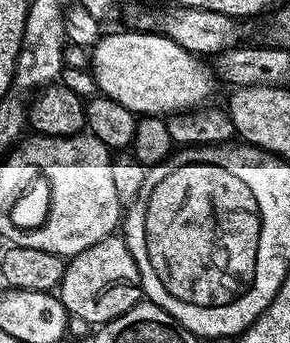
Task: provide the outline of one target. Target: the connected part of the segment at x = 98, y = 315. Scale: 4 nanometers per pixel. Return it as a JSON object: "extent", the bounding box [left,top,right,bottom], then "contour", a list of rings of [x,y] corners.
{"extent":[57,234,144,326],"contour":[[[112,234],[74,254],[66,263],[57,294],[67,313],[94,326],[102,326],[127,312],[144,297],[138,265],[124,237]]]}

